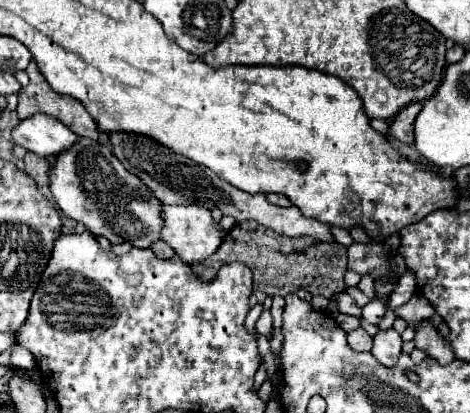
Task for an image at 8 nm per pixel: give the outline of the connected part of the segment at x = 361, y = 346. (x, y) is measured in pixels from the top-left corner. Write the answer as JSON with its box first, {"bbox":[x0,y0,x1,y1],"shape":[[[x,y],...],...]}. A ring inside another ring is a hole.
{"bbox":[347,328,373,352],"shape":[[[355,328],[355,330],[347,332],[347,344],[355,352],[371,352],[373,338],[363,328]]]}

